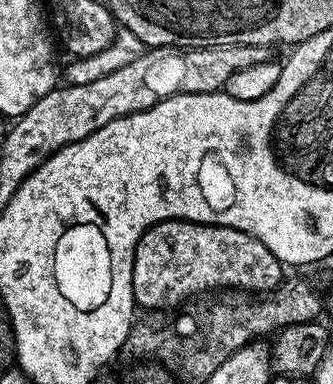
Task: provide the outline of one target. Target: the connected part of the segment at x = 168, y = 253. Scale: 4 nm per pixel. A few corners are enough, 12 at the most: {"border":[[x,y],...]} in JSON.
{"border":[[182,220],[143,233],[136,307],[230,288],[262,296],[284,263],[253,236]]}

